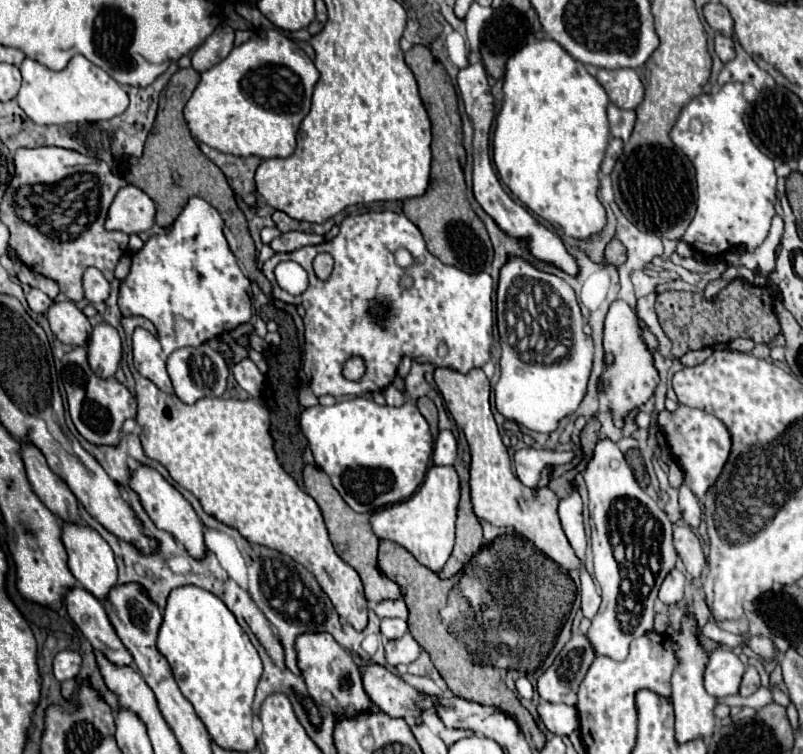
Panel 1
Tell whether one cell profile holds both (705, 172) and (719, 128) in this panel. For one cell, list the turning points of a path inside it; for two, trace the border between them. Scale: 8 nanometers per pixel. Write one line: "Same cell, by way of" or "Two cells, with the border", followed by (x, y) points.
Same cell, by way of (713, 151)

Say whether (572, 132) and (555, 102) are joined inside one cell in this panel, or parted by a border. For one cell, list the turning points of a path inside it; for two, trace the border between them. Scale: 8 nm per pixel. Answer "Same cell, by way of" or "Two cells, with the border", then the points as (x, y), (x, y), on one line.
Same cell, by way of (566, 117)

